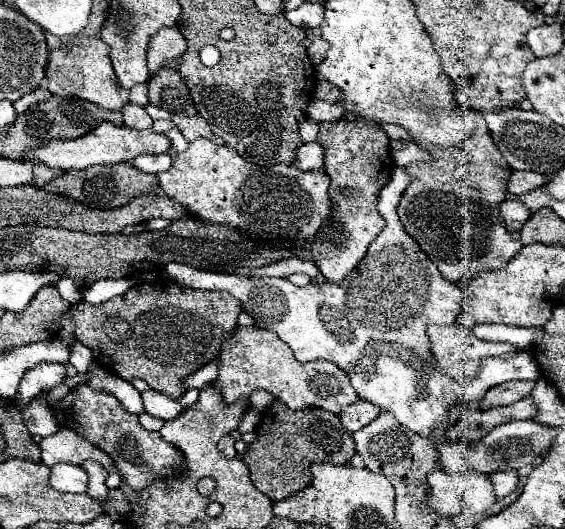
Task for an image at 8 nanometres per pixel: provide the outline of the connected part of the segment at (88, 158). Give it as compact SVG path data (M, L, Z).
M100 123L94 131L90 131L84 137L78 139L68 139L68 141L50 141L48 145L30 151L26 155L26 159L34 161L34 163L46 163L50 167L58 167L58 169L84 169L84 167L92 167L92 165L116 165L116 163L126 163L136 159L142 153L170 153L172 143L168 137L162 133L156 133L151 129L135 130L128 127L112 125L112 123Z

